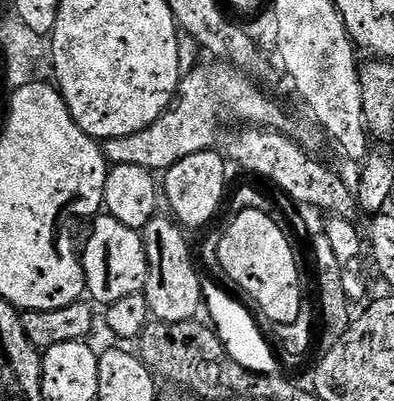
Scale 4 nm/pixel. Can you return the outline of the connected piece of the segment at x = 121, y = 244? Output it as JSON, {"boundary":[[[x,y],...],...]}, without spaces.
{"boundary":[[[111,216],[105,218],[105,222],[100,222],[93,228],[92,239],[88,242],[88,251],[83,251],[82,261],[87,297],[93,303],[111,304],[135,294],[145,293],[150,254],[148,258],[148,250],[133,227],[124,226]]]}

